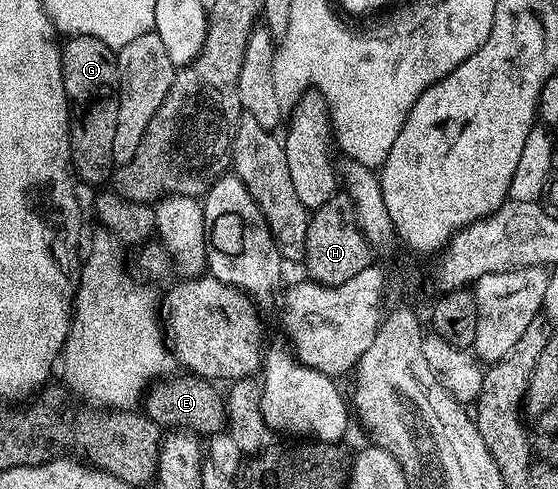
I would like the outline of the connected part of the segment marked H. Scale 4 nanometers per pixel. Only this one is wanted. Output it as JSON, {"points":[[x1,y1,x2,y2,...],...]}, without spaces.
{"points":[[337,191,322,207,311,210,306,231,306,251,304,252,304,269,307,280,320,285,337,285,354,279,358,271,366,271,373,264,373,246,368,244,364,232,356,218,356,208,348,194]]}

